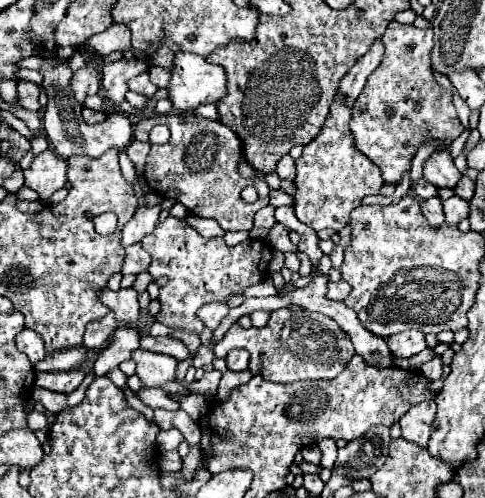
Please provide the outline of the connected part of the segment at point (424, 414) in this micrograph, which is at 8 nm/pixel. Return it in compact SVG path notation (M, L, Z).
M422 401L422 403L414 405L414 409L410 409L406 413L406 417L402 417L402 421L400 421L402 437L420 447L426 447L434 427L436 427L434 421L436 421L436 403Z

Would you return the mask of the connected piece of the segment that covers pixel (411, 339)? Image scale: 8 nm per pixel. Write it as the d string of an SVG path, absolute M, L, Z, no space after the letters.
M402 331L398 335L392 335L392 337L388 337L388 345L390 345L390 351L402 359L412 357L428 347L426 335L420 331Z

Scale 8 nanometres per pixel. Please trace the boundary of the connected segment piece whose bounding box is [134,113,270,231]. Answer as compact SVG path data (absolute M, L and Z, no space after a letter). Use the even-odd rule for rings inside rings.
M168 113L150 119L140 119L134 125L134 137L138 141L148 141L148 133L154 125L164 123L170 129L170 141L164 145L152 145L146 157L144 177L148 187L166 199L182 203L192 215L216 219L224 231L250 231L254 213L268 205L268 185L262 179L244 179L240 177L236 163L242 155L242 141L220 121L202 119L194 113ZM252 185L258 191L254 203L242 199L242 189Z

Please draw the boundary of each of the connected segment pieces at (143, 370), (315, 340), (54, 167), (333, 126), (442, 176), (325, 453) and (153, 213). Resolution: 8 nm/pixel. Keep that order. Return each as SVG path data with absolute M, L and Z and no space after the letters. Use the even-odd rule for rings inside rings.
M136 349L132 353L132 359L136 361L136 375L140 377L140 381L150 387L150 389L160 389L166 383L178 383L186 393L176 393L172 395L174 399L180 397L188 397L194 393L190 383L180 383L176 379L176 367L178 367L178 359L174 357L166 357L160 353L146 353L142 349Z
M278 309L270 315L268 325L258 329L242 329L238 323L234 323L224 339L216 345L214 353L216 357L226 357L230 349L244 347L250 351L250 365L248 369L256 375L260 373L262 377L278 383L294 383L294 381L306 381L306 379L332 379L342 369L354 355L352 341L348 333L332 319L316 311L308 309ZM296 351L306 357L296 357Z
M46 149L38 157L34 157L30 169L24 171L24 185L34 189L40 195L40 201L48 201L48 197L66 185L66 163Z
M338 93L320 135L308 145L304 145L302 155L296 159L294 211L302 223L316 231L326 227L340 231L350 221L350 211L360 205L362 197L378 195L378 189L384 185L380 169L374 167L366 155L354 149L348 121L350 107L344 105L344 97Z
M434 151L424 163L424 179L438 189L454 189L456 183L462 179L462 173L456 169L448 151Z
M322 439L322 441L318 443L318 447L320 447L320 451L322 451L322 461L320 461L320 465L326 467L326 469L332 469L332 465L334 465L334 461L336 461L336 451L338 451L336 441L334 441L334 439Z
M138 207L134 217L122 229L122 239L120 239L122 247L140 243L146 235L150 235L156 227L158 213L160 213L160 207Z

